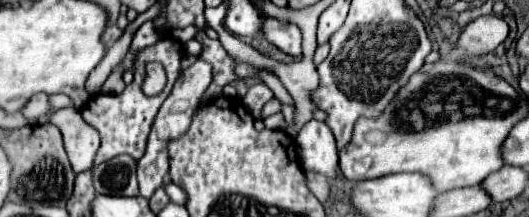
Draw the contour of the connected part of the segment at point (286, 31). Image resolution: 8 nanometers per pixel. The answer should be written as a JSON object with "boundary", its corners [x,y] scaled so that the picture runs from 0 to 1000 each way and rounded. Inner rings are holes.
{"boundary":[[[509,83],[501,101],[501,157],[497,157],[512,203],[520,203],[527,230],[539,249],[550,249],[558,267],[569,258],[569,138],[565,120],[550,101],[531,101],[520,83]]]}

